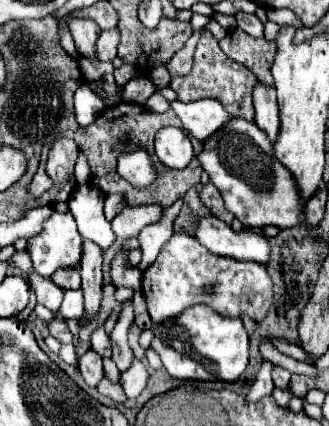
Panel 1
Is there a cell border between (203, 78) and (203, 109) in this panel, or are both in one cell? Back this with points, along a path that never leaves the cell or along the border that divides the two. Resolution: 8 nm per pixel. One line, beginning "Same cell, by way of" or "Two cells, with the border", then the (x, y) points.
Two cells, with the border (178, 101), (194, 102), (195, 100), (200, 99), (215, 99), (218, 100), (223, 105), (223, 108), (227, 110), (229, 114), (232, 115)

